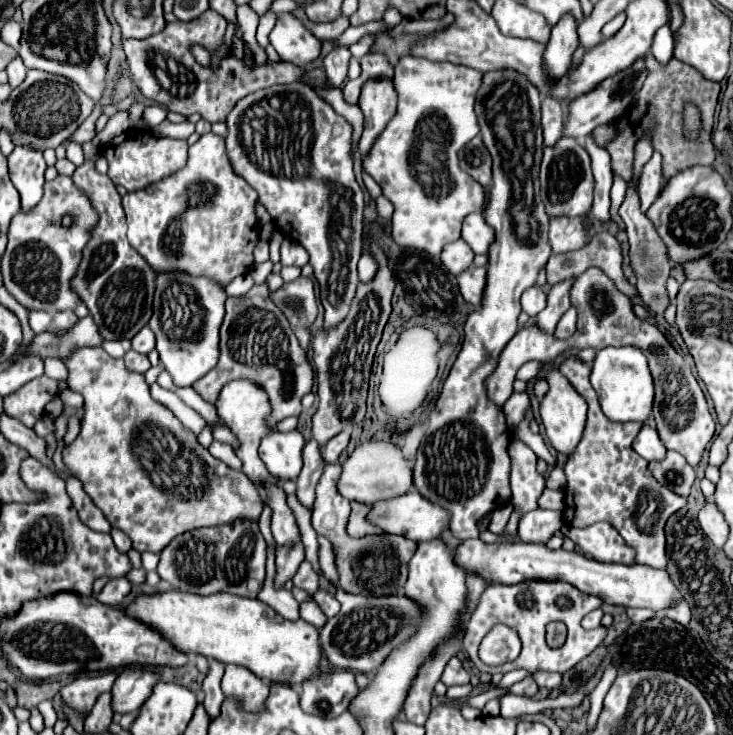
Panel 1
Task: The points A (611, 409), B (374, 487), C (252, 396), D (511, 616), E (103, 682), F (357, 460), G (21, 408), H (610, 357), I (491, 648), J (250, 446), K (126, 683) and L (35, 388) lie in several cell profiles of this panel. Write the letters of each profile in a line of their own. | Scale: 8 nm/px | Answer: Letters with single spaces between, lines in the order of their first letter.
A H
B F
C J
D
E
G L
I
K

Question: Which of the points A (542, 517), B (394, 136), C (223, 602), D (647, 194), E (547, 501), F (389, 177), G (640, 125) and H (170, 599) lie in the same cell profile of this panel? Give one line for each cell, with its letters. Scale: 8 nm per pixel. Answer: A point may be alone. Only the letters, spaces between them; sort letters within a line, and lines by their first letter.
A
B F
C H
D
E
G

